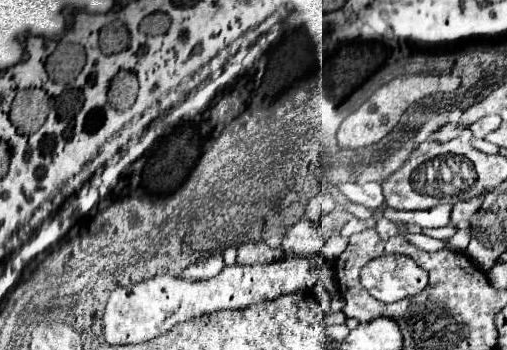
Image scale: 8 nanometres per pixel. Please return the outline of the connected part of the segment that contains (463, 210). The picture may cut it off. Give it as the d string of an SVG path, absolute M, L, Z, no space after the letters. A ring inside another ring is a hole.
M484 193L476 195L468 201L458 201L452 209L452 225L456 225L456 227L468 225L470 217L476 213L476 209L480 209L480 201L484 201Z

